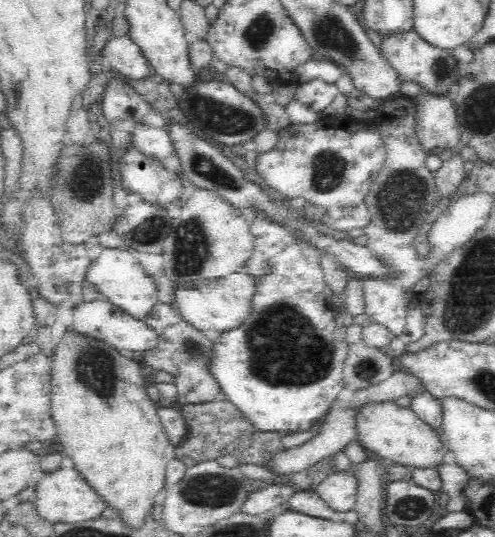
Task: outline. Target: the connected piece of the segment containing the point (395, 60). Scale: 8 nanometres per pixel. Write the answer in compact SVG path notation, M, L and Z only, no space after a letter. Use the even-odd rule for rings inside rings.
M411 30L411 33L408 34L383 39L382 47L382 56L400 79L403 82L415 83L421 92L435 97L449 97L451 90L460 84L462 66L460 66L458 58L453 55L452 50L430 44L417 31Z

